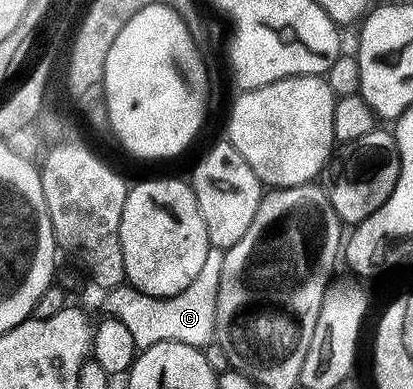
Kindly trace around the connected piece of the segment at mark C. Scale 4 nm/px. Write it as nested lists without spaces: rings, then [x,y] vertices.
[[[210,245],[202,269],[186,290],[177,295],[147,295],[130,284],[108,289],[102,295],[100,315],[123,322],[139,350],[161,341],[186,342],[187,345],[206,347],[205,344],[209,340],[211,342],[216,333],[215,310],[218,306],[219,273],[224,256],[224,249]]]

